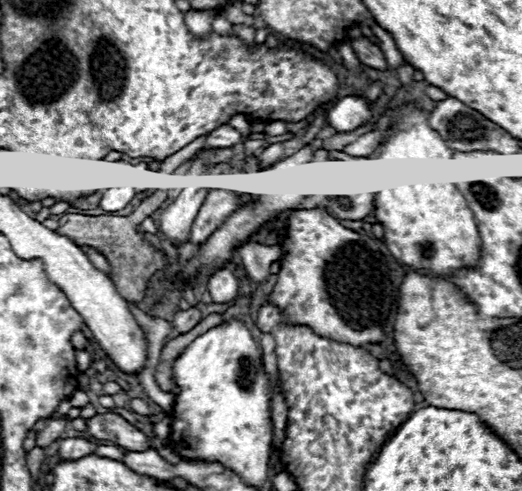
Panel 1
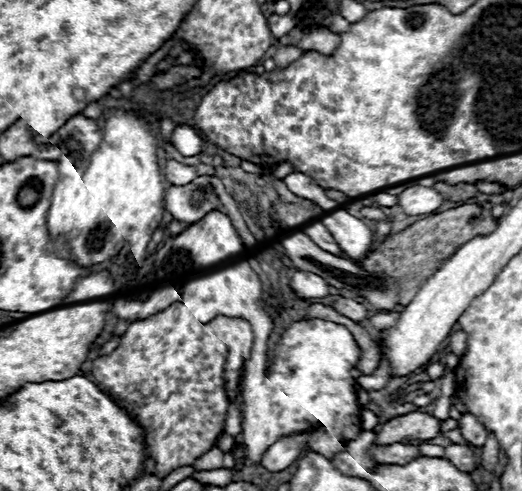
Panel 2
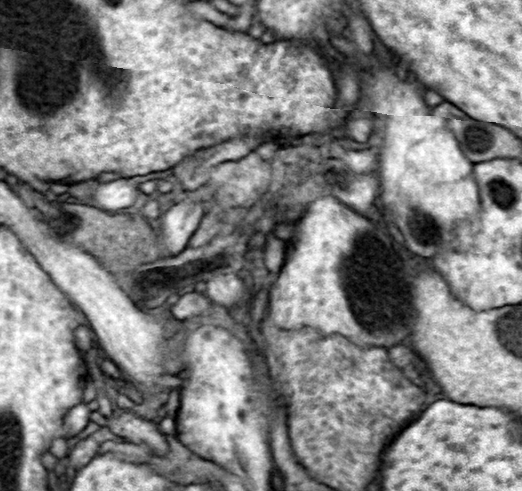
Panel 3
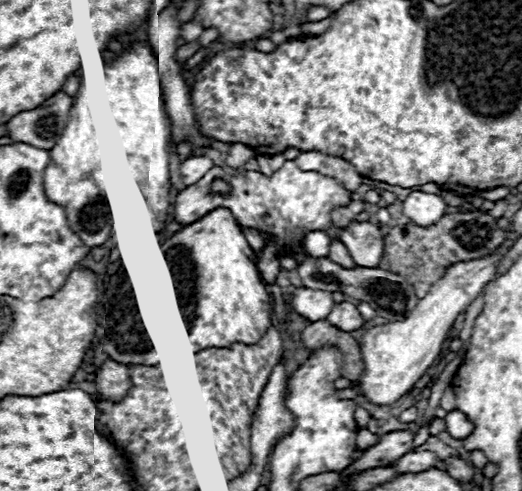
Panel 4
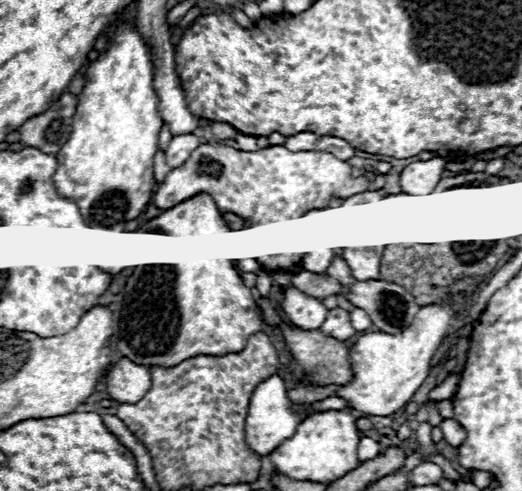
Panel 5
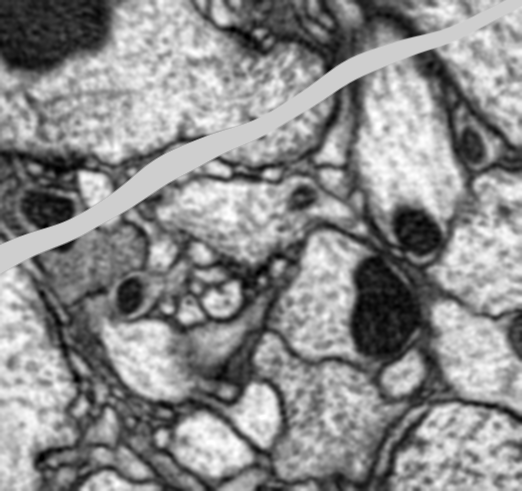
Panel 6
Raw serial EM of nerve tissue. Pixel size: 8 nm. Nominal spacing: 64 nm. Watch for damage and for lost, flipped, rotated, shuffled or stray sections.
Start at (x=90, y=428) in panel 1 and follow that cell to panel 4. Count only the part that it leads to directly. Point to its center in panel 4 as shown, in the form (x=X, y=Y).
(x=390, y=446)

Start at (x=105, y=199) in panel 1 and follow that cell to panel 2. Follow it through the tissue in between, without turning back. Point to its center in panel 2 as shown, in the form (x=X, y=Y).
(x=418, y=201)

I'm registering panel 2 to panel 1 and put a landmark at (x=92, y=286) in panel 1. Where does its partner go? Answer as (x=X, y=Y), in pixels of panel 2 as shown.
(x=445, y=286)

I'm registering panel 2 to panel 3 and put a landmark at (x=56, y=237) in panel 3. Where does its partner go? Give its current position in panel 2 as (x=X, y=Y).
(x=488, y=238)

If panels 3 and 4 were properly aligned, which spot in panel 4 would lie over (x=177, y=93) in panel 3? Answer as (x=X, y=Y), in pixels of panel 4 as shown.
(x=368, y=101)

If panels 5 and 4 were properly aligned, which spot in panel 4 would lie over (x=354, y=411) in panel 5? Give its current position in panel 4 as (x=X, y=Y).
(x=355, y=404)

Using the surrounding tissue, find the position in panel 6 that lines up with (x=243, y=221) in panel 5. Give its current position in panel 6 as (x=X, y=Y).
(x=278, y=247)

